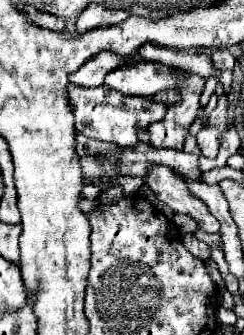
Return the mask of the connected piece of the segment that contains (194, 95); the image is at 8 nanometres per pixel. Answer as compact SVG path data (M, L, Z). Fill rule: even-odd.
M189 74L177 92L181 92L181 102L167 106L167 114L157 124L149 124L149 138L155 148L183 148L189 124L195 120L201 108L199 96L205 88L205 78Z

